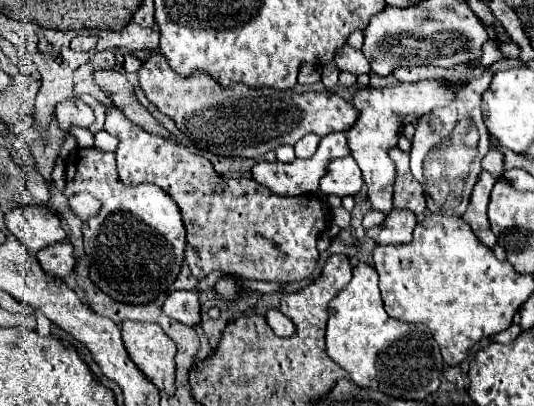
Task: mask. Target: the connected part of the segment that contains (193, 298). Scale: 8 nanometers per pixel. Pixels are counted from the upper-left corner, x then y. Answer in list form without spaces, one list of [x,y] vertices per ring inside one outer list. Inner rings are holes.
[[[172,291],[164,305],[164,313],[184,325],[198,325],[200,323],[200,303],[196,291]]]

